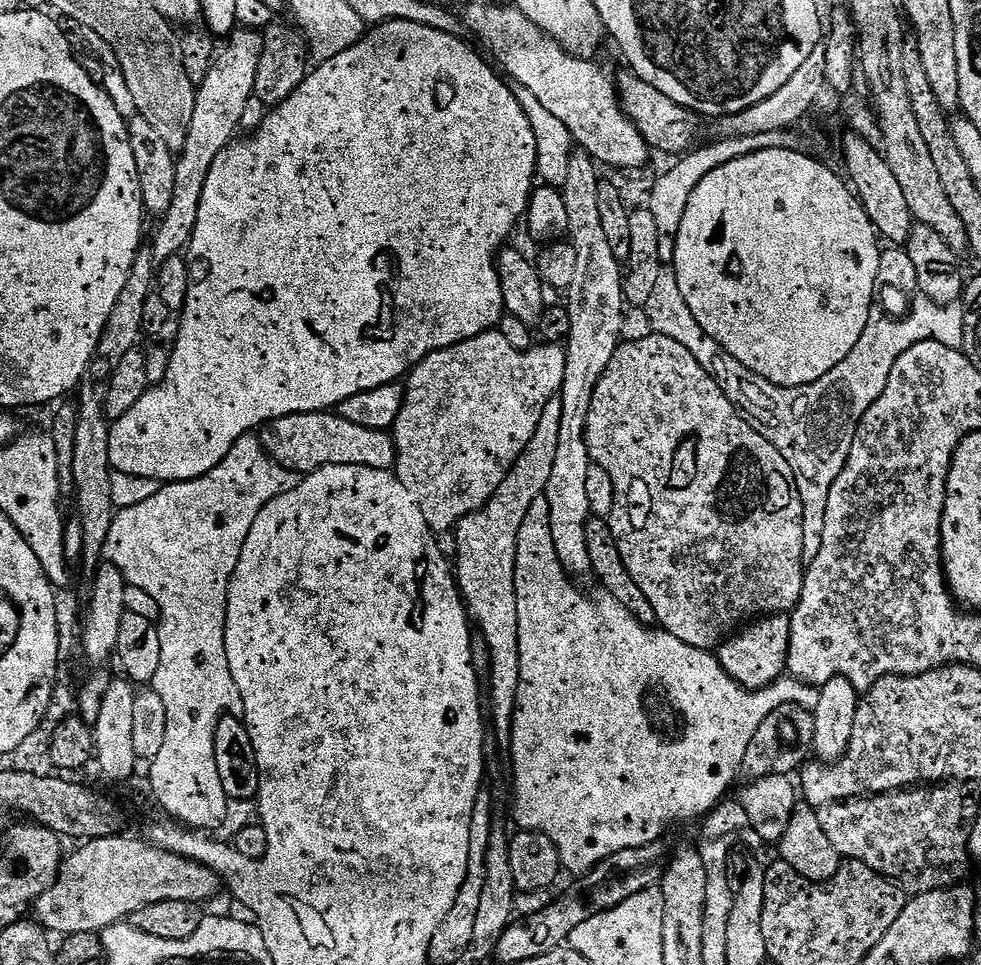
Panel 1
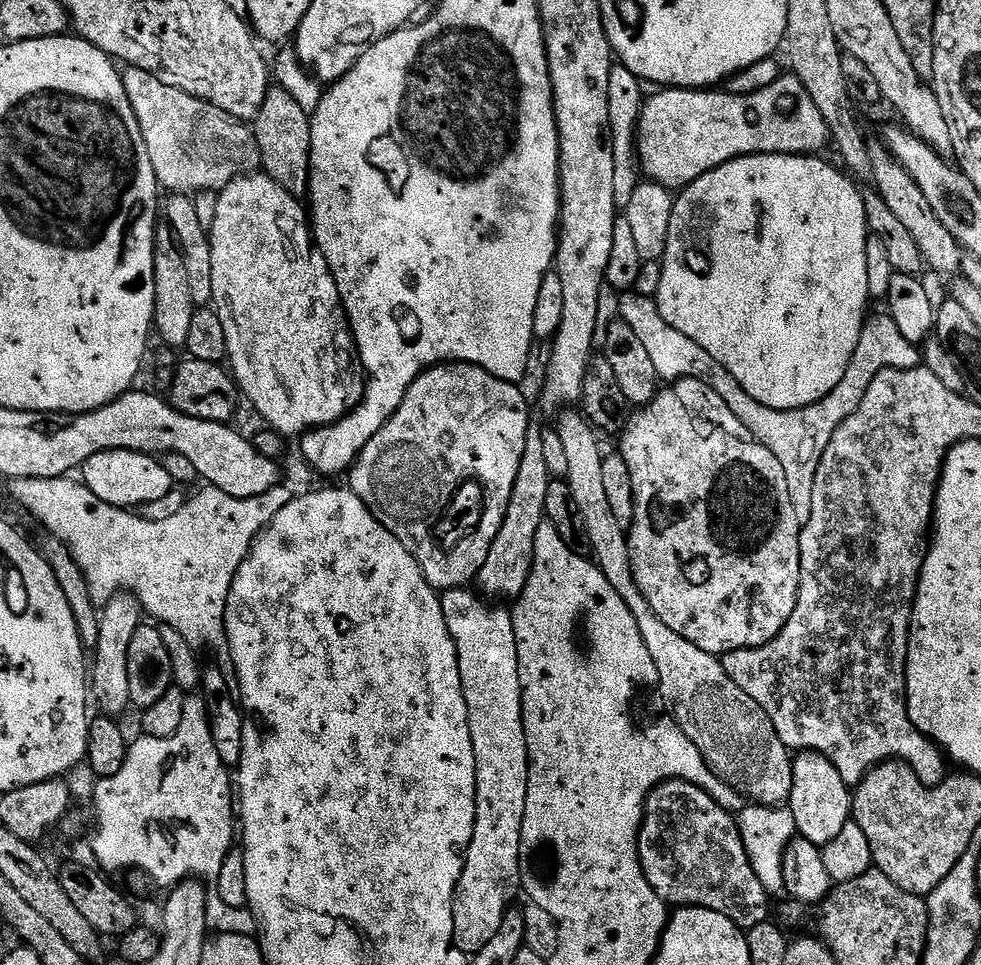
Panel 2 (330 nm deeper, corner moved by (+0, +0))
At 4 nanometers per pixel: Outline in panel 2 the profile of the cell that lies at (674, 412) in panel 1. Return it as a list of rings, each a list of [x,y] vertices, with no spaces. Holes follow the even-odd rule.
[[[677,380],[674,386],[657,393],[651,404],[641,407],[640,412],[631,417],[630,423],[619,437],[619,455],[624,457],[626,466],[632,474],[634,498],[636,499],[636,516],[632,519],[630,529],[630,558],[632,573],[636,585],[642,590],[646,602],[686,642],[694,642],[698,650],[706,650],[711,656],[723,658],[729,652],[737,652],[743,648],[760,648],[775,640],[788,621],[792,619],[796,603],[800,597],[800,534],[802,516],[790,498],[790,486],[786,482],[786,470],[782,470],[782,462],[766,450],[758,441],[752,439],[750,430],[734,418],[730,406],[722,402],[722,398],[708,384],[700,380]]]

